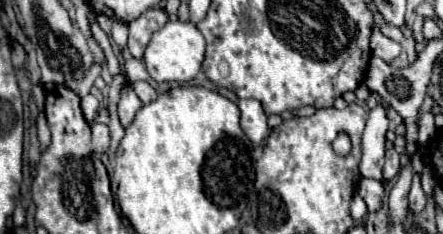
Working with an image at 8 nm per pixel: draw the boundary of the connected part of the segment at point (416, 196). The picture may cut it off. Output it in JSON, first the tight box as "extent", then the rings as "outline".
{"extent":[409,175,427,213],"outline":[[[419,175],[413,177],[413,185],[411,185],[411,191],[409,191],[409,211],[411,213],[421,213],[423,207],[427,203],[427,197],[421,189],[421,183],[419,183]]]}

